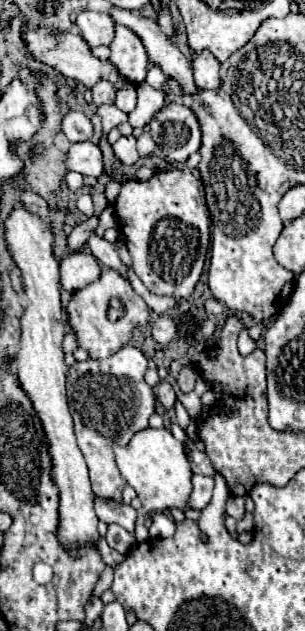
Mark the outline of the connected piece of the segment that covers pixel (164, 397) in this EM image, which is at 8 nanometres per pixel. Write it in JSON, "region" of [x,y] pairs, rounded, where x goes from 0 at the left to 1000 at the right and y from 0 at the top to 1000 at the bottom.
{"region":[[[528,605],[515,615],[521,615],[515,631],[534,640],[534,647],[554,653],[567,647],[567,640],[574,640],[574,631],[561,628],[561,612],[554,612],[554,605]]]}

